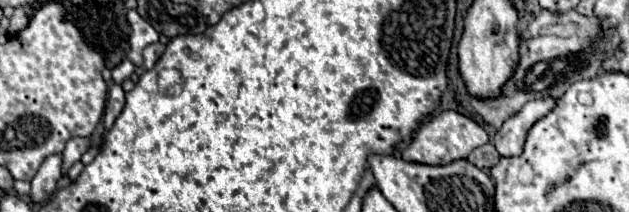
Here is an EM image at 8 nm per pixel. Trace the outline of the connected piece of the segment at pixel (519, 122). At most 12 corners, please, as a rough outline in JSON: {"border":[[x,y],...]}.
{"border":[[536,99],[496,133],[502,157],[518,157],[530,127],[546,117],[556,99]]}

